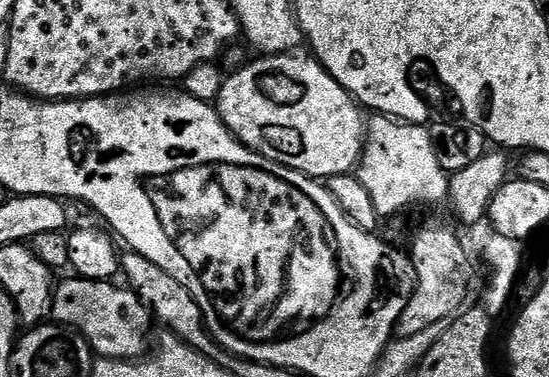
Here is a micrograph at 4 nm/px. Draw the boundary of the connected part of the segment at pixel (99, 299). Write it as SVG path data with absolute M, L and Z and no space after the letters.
M71 276L71 281L57 282L52 293L49 316L55 322L75 330L85 337L99 358L108 361L137 361L147 352L152 314L135 295L134 290L113 280L89 281Z

